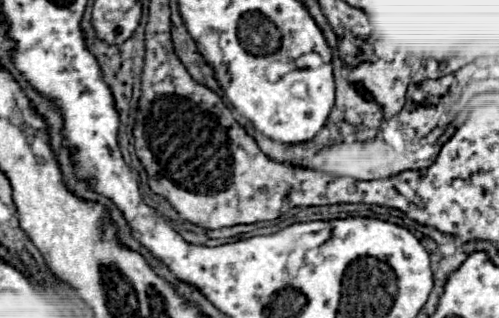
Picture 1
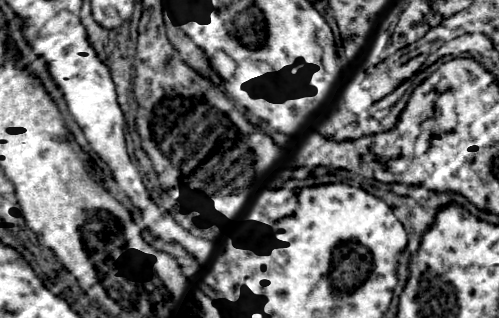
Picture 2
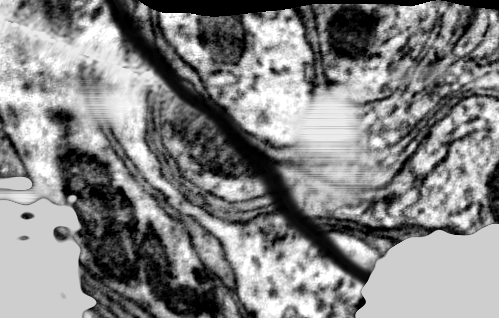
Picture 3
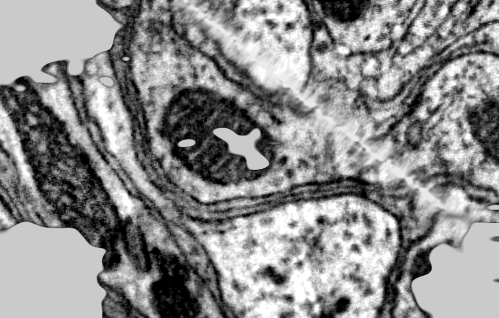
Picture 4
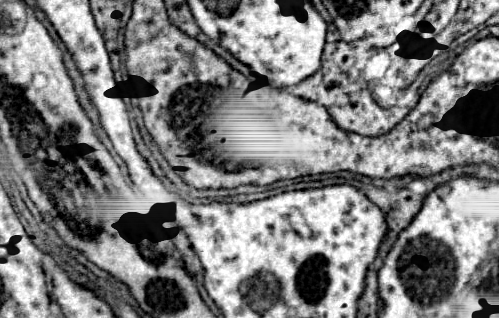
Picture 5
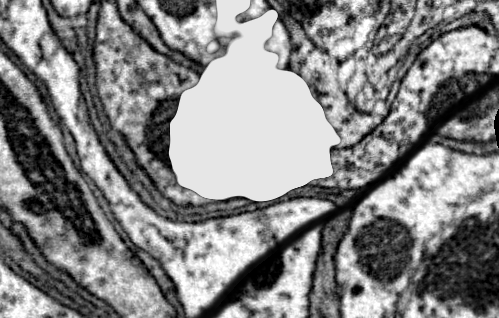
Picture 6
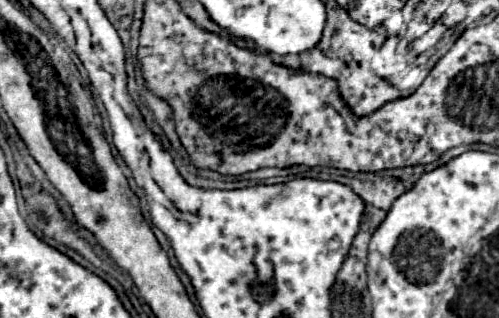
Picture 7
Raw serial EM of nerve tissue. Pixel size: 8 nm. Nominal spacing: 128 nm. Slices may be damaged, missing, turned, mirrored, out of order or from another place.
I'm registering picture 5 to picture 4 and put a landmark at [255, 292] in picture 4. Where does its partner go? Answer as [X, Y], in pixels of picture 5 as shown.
[248, 287]

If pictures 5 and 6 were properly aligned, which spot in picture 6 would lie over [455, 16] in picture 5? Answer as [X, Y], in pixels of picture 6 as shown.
[417, 21]

